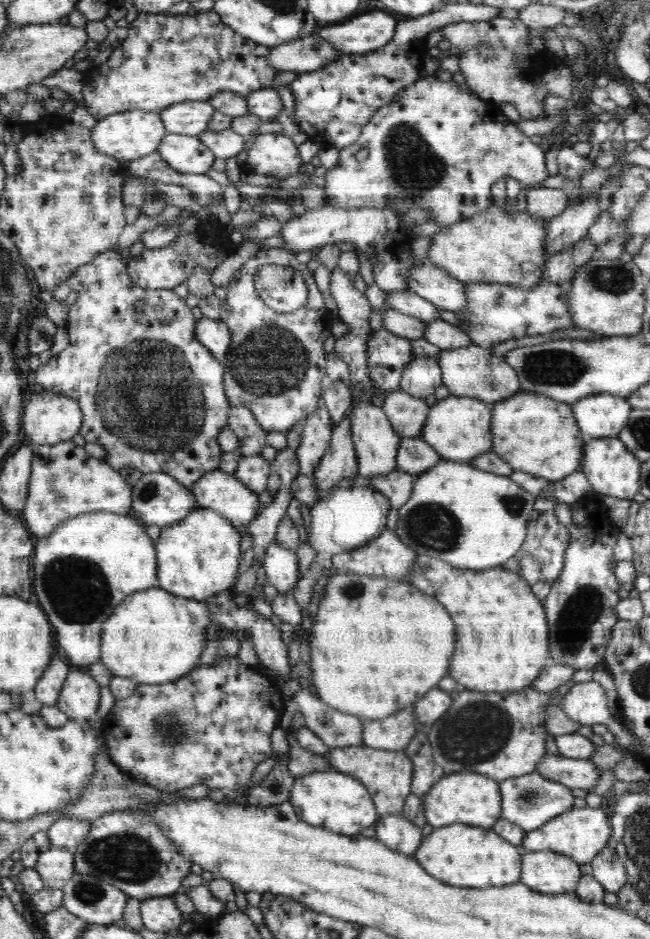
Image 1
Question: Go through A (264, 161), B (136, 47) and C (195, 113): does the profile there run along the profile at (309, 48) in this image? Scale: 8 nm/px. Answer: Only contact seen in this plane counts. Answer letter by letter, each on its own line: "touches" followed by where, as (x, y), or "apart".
A: apart
B: touches (269, 64)
C: apart

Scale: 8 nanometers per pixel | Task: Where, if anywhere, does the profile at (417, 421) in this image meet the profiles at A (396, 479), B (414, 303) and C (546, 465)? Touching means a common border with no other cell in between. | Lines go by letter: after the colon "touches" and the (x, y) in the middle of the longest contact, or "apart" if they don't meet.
A: apart
B: apart
C: apart

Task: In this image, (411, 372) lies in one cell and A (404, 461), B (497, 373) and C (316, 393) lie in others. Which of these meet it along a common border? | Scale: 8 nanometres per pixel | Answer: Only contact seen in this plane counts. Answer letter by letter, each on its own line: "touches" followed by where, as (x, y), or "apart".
A: apart
B: touches (441, 371)
C: apart

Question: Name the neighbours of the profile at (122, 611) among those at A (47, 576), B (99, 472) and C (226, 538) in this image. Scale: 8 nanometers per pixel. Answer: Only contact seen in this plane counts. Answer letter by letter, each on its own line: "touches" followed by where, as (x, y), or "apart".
A: touches (113, 611)
B: apart
C: touches (178, 596)

